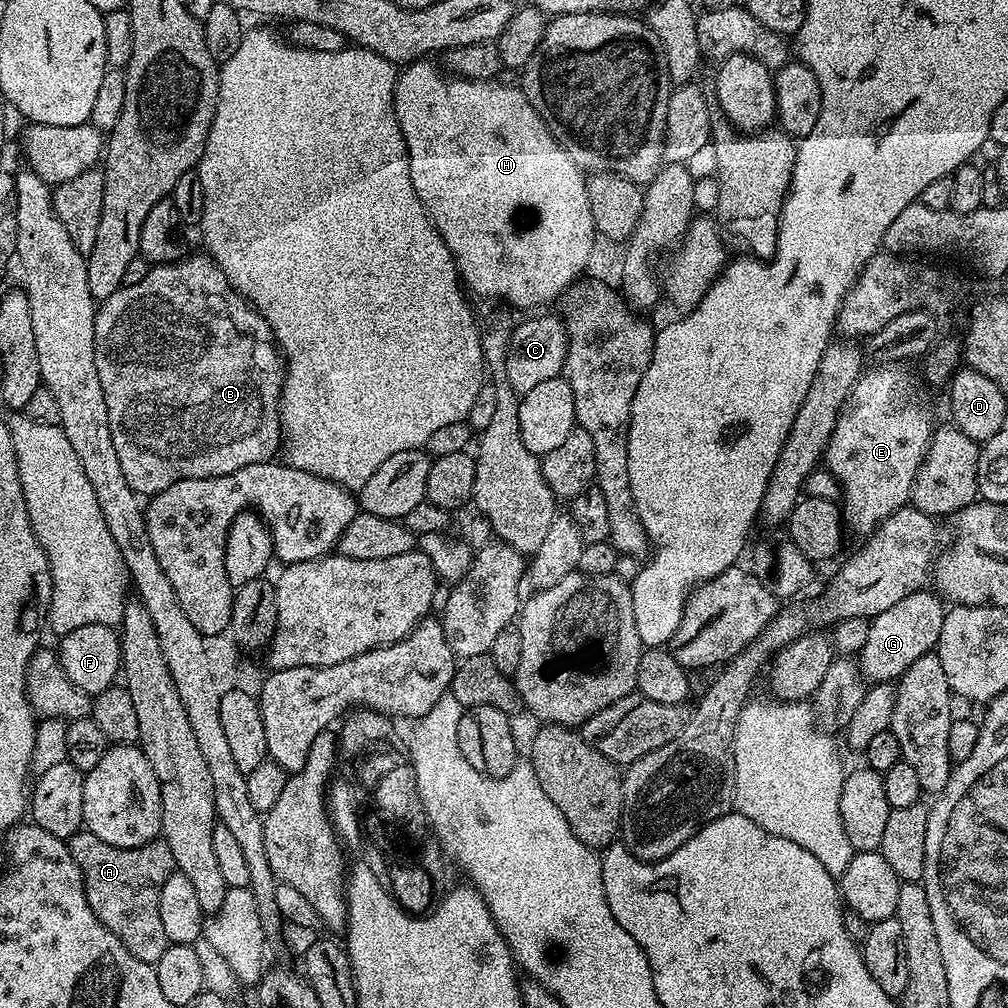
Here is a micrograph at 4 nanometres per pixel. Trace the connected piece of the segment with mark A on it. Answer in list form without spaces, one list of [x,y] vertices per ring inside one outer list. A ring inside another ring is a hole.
[[[87,830],[75,832],[66,843],[74,862],[78,862],[86,902],[90,904],[90,910],[94,910],[94,918],[98,918],[98,922],[102,922],[102,926],[106,926],[110,934],[119,938],[122,946],[126,946],[126,950],[130,950],[134,958],[156,965],[158,958],[166,954],[169,945],[166,930],[162,926],[162,918],[158,914],[158,898],[162,894],[162,886],[166,878],[170,878],[170,874],[176,871],[174,854],[170,854],[168,843],[162,838],[157,838],[137,848],[119,848],[110,846],[110,842],[102,842],[102,838]]]

